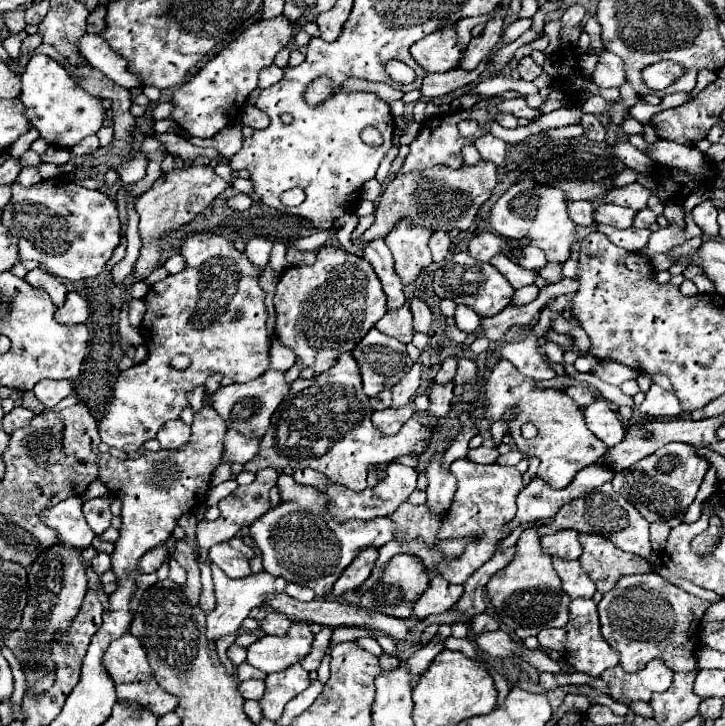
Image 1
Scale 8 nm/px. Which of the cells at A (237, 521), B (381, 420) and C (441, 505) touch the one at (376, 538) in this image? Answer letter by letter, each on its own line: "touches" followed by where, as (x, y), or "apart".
A: touches (258, 518)
B: apart
C: apart

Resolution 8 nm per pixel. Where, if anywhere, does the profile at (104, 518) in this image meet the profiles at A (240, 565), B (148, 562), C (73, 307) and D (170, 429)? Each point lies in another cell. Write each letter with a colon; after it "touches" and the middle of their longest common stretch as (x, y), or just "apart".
A: apart
B: apart
C: apart
D: apart

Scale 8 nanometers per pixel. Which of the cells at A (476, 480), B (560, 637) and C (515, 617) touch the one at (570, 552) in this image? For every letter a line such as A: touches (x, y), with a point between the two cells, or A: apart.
A: apart
B: apart
C: touches (543, 551)

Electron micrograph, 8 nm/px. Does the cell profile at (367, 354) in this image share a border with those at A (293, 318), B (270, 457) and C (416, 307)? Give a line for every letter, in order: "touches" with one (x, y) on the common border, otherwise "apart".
A: touches (361, 339)
B: touches (360, 375)
C: apart

